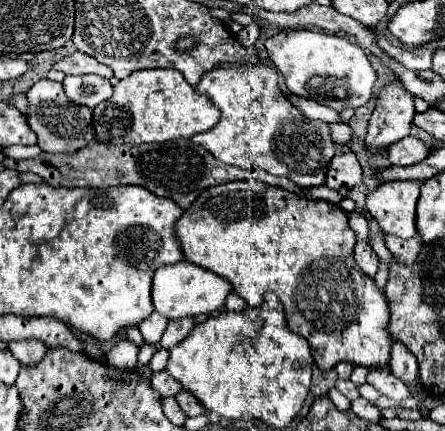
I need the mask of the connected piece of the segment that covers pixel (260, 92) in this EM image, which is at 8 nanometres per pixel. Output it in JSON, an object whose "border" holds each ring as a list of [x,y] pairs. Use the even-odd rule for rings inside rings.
{"border":[[[259,63],[257,67],[229,65],[229,69],[215,69],[213,73],[207,73],[195,89],[197,93],[209,97],[211,103],[221,111],[221,119],[215,125],[215,129],[195,135],[195,143],[205,147],[217,161],[243,169],[261,167],[271,175],[291,179],[299,187],[317,187],[325,183],[325,169],[335,155],[335,145],[329,135],[329,125],[301,117],[301,113],[297,113],[297,109],[293,109],[293,105],[289,105],[289,101],[281,97],[277,85],[277,71],[273,67],[263,63]]]}

